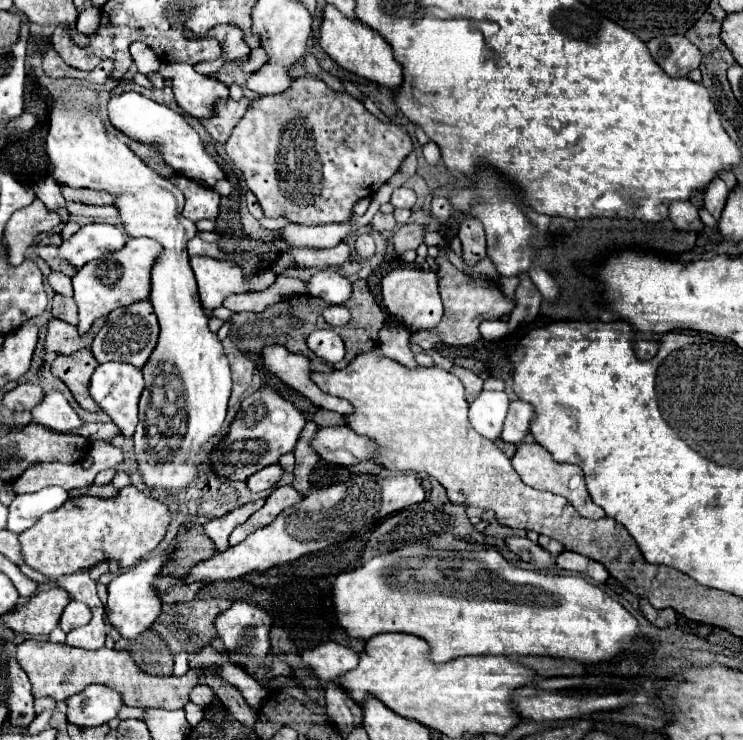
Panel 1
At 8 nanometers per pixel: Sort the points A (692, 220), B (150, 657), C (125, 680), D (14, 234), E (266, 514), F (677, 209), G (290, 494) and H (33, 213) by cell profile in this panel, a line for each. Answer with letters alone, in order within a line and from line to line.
A F
B
C
D H
E G

